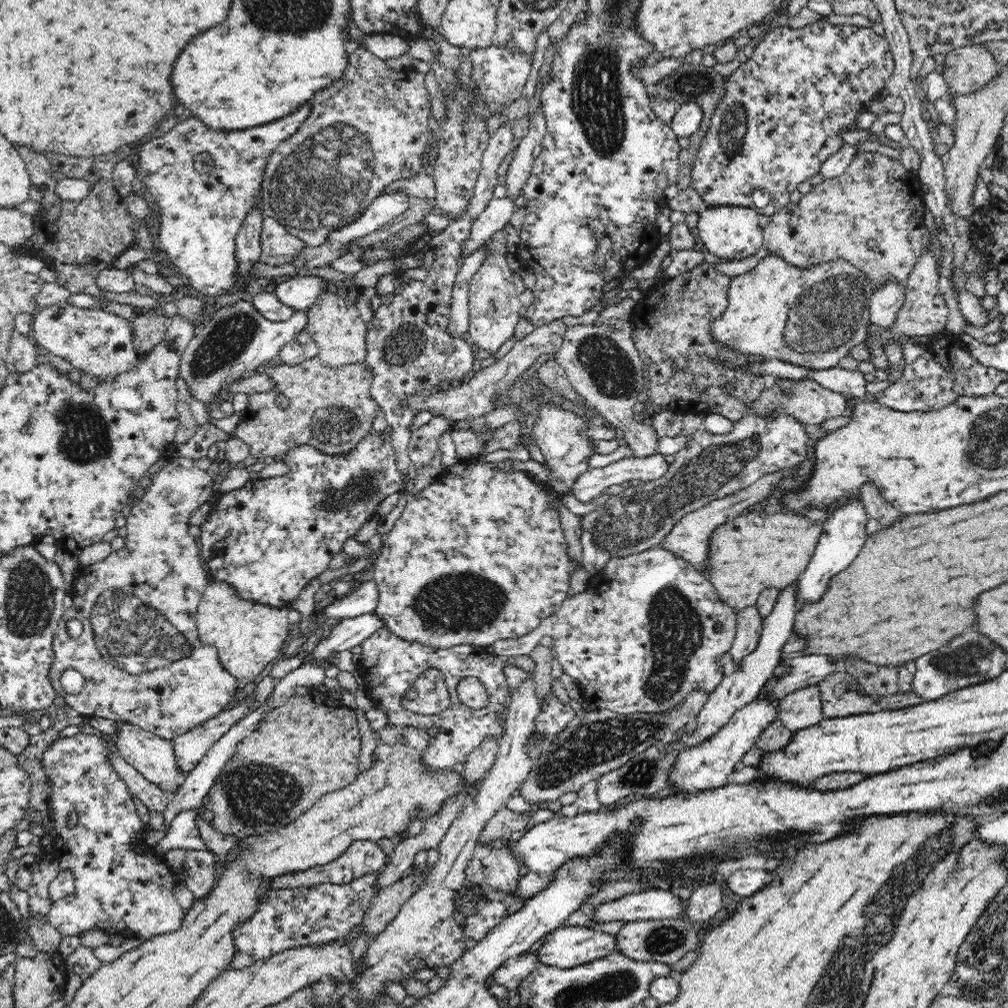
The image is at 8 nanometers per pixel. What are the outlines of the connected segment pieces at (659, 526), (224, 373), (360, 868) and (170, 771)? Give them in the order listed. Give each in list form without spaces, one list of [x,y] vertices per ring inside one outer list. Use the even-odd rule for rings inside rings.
[[[752,412],[733,422],[728,434],[712,434],[705,428],[687,436],[687,443],[676,454],[674,461],[662,478],[652,482],[641,482],[638,486],[624,488],[622,492],[610,498],[610,502],[598,506],[592,512],[580,517],[582,534],[579,538],[582,545],[582,567],[591,575],[602,572],[607,562],[613,558],[624,558],[629,554],[638,554],[645,550],[660,546],[664,537],[673,529],[676,521],[694,509],[702,508],[709,502],[734,494],[765,474],[775,473],[784,469],[792,469],[806,458],[808,433],[804,424],[792,415],[768,415],[761,418]]]
[[[238,301],[231,306],[218,308],[206,325],[201,325],[182,353],[179,374],[192,395],[207,408],[220,404],[229,397],[223,390],[233,382],[259,372],[270,363],[278,361],[284,343],[292,342],[308,324],[308,311],[297,310],[284,322],[272,322],[263,317],[248,301]]]
[[[355,840],[351,842],[346,850],[338,858],[323,865],[313,866],[312,868],[298,871],[295,873],[280,875],[267,880],[267,886],[272,889],[298,888],[302,886],[314,886],[322,883],[340,884],[364,876],[364,874],[379,873],[386,865],[386,855],[374,841]]]
[[[124,721],[118,724],[114,746],[116,746],[117,754],[124,758],[125,762],[128,762],[135,770],[142,773],[148,781],[158,785],[164,792],[173,794],[179,789],[183,776],[178,763],[176,763],[173,741],[160,738],[136,725]]]

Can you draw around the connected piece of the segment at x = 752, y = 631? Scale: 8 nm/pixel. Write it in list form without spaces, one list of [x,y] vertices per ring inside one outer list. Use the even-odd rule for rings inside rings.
[[[755,606],[737,612],[736,636],[729,651],[734,661],[732,669],[737,669],[740,660],[756,650],[763,630],[763,619]]]

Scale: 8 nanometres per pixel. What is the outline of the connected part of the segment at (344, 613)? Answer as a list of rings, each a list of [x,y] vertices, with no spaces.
[[[373,581],[363,582],[349,596],[343,596],[326,607],[320,608],[322,616],[333,623],[344,618],[355,618],[362,614],[372,614],[379,603],[379,588]]]

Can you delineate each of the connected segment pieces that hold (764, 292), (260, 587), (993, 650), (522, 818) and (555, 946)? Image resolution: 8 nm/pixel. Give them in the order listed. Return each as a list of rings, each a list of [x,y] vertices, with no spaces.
[[[768,254],[750,272],[732,278],[728,308],[711,324],[712,337],[738,353],[760,355],[765,360],[778,359],[814,370],[836,367],[841,358],[850,354],[851,348],[869,337],[869,298],[873,292],[874,286],[864,272],[844,259],[800,268]]]
[[[390,427],[384,434],[368,433],[346,454],[330,455],[320,452],[314,446],[296,446],[296,448],[291,448],[280,458],[289,466],[288,473],[283,476],[266,478],[264,480],[254,478],[239,489],[231,490],[228,493],[223,493],[215,497],[211,502],[212,509],[207,519],[199,526],[201,533],[197,539],[201,550],[201,560],[210,569],[212,579],[218,582],[227,582],[230,586],[234,587],[236,594],[239,594],[239,597],[244,600],[253,600],[254,602],[272,607],[289,606],[289,603],[298,596],[300,590],[302,590],[308,582],[316,578],[316,576],[320,576],[325,570],[328,570],[328,563],[330,560],[334,558],[335,554],[343,550],[344,541],[352,538],[364,522],[378,515],[376,508],[378,508],[382,500],[390,496],[390,494],[394,494],[395,492],[400,493],[402,490],[405,490],[405,483],[408,482],[410,478],[408,475],[403,476],[403,474],[400,474],[397,469],[395,450],[392,448],[389,439],[391,433]]]
[[[974,628],[964,630],[964,634],[952,638],[952,642],[929,654],[924,654],[924,657],[915,661],[916,672],[911,692],[924,701],[932,701],[956,690],[983,684],[1004,672],[1006,655],[1000,646],[990,642],[990,638],[980,636]]]
[[[503,806],[486,822],[486,826],[478,838],[480,848],[489,848],[490,844],[494,844],[496,840],[503,837],[509,838],[512,832],[524,830],[526,824],[530,822],[530,818],[528,813],[514,812],[507,806]]]
[[[577,925],[560,927],[546,935],[535,955],[546,966],[572,968],[614,951],[614,935]]]

